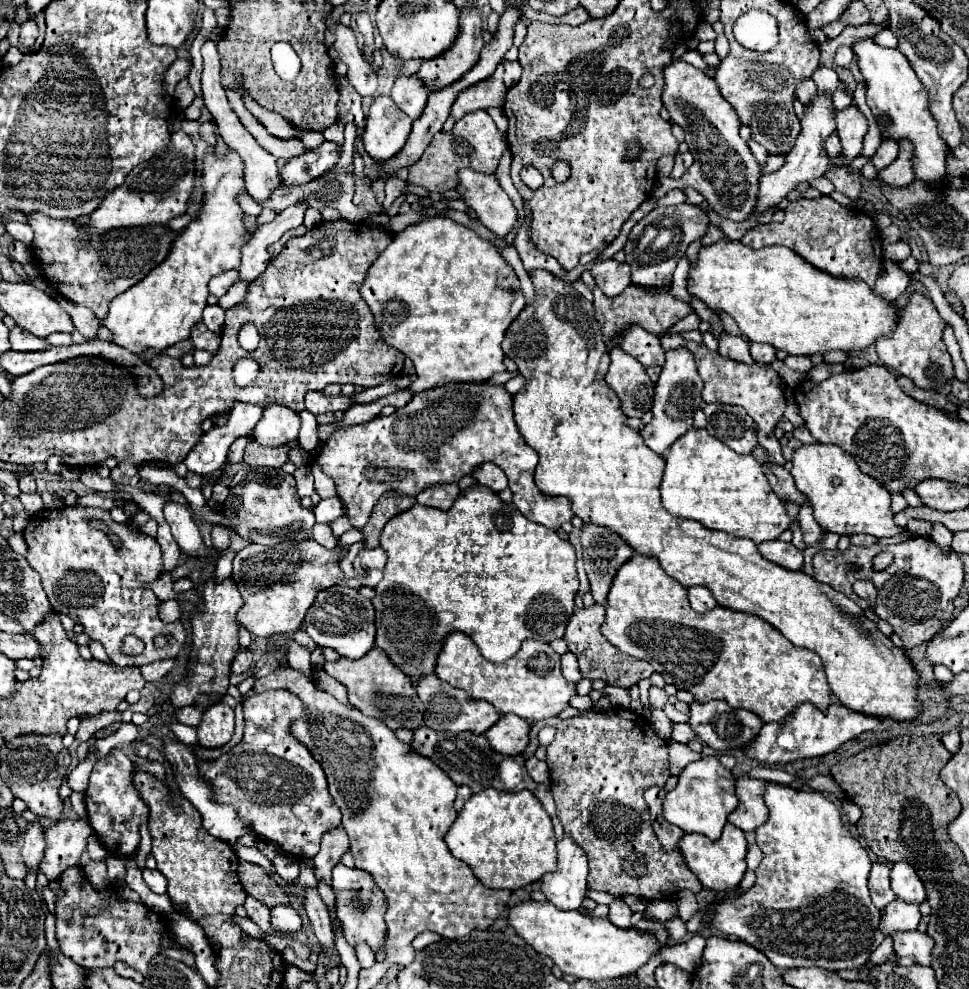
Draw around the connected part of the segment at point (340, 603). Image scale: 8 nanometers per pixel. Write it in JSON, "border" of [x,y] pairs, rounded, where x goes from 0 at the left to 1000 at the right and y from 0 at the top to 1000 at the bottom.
{"border":[[[343,593],[338,597],[328,599],[322,615],[318,617],[318,623],[314,625],[314,631],[326,653],[345,655],[351,663],[365,667],[386,655],[386,615],[384,609],[372,603],[367,595]]]}

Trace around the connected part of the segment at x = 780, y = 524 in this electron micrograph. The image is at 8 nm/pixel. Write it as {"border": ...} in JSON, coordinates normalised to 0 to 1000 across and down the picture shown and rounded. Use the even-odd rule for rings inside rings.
{"border":[[[714,433],[689,453],[681,499],[693,522],[718,526],[729,534],[745,536],[757,544],[774,544],[780,550],[801,546],[819,528],[778,463],[755,457],[729,435]]]}

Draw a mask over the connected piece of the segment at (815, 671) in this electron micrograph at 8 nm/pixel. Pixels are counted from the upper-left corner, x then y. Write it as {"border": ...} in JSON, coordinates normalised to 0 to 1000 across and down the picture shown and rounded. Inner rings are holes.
{"border":[[[654,560],[636,578],[627,599],[625,625],[619,633],[619,639],[640,659],[660,667],[669,667],[689,692],[714,700],[716,706],[722,710],[743,706],[749,708],[755,716],[778,720],[788,730],[809,728],[828,710],[838,710],[846,718],[852,718],[857,712],[857,696],[852,692],[848,667],[840,659],[821,655],[797,631],[778,621],[760,619],[747,613],[739,613],[729,621],[716,619],[710,611],[710,597],[702,593],[700,586],[691,584],[681,574],[679,566],[671,562]]]}

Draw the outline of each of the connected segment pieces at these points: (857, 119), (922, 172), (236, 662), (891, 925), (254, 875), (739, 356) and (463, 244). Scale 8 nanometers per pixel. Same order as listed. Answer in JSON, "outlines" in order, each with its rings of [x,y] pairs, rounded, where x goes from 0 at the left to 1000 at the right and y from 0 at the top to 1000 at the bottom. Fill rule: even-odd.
{"outlines":[[[[873,107],[863,113],[863,131],[869,142],[869,156],[877,166],[883,158],[888,158],[890,142],[896,133],[896,121],[885,107]]],[[[892,38],[883,42],[881,53],[885,55],[885,67],[892,75],[896,93],[894,93],[894,103],[902,115],[902,119],[914,117],[916,125],[908,133],[910,142],[921,140],[923,144],[931,144],[933,140],[941,144],[943,156],[941,156],[941,170],[945,176],[945,182],[958,184],[958,186],[968,186],[978,178],[976,172],[976,160],[978,160],[978,148],[968,135],[966,121],[958,111],[958,101],[954,87],[949,85],[945,73],[941,71],[939,63],[927,49],[910,49],[902,40]]],[[[252,655],[250,659],[246,659],[244,661],[244,665],[239,667],[239,679],[241,681],[250,681],[250,679],[254,679],[256,675],[258,675],[258,671],[260,671],[260,667],[262,667],[262,661],[260,661],[260,657],[258,655]]],[[[923,910],[916,914],[916,918],[910,922],[908,930],[908,942],[912,946],[923,946],[927,942],[941,942],[949,934],[949,920],[945,914],[933,914],[931,910]]],[[[248,870],[246,888],[248,888],[248,894],[252,896],[254,904],[262,906],[264,910],[275,914],[277,918],[281,918],[285,914],[297,914],[299,912],[299,906],[266,874]]],[[[745,336],[743,342],[741,342],[741,346],[743,346],[741,356],[747,362],[753,362],[753,364],[760,364],[760,366],[766,366],[766,368],[782,368],[776,362],[774,350],[772,350],[772,346],[766,340],[755,340],[751,336]]],[[[460,218],[438,220],[407,237],[400,251],[380,271],[372,295],[386,317],[394,342],[425,362],[431,384],[421,394],[427,397],[460,386],[499,386],[508,378],[520,376],[516,348],[526,328],[543,309],[530,271],[489,233]]]]}

